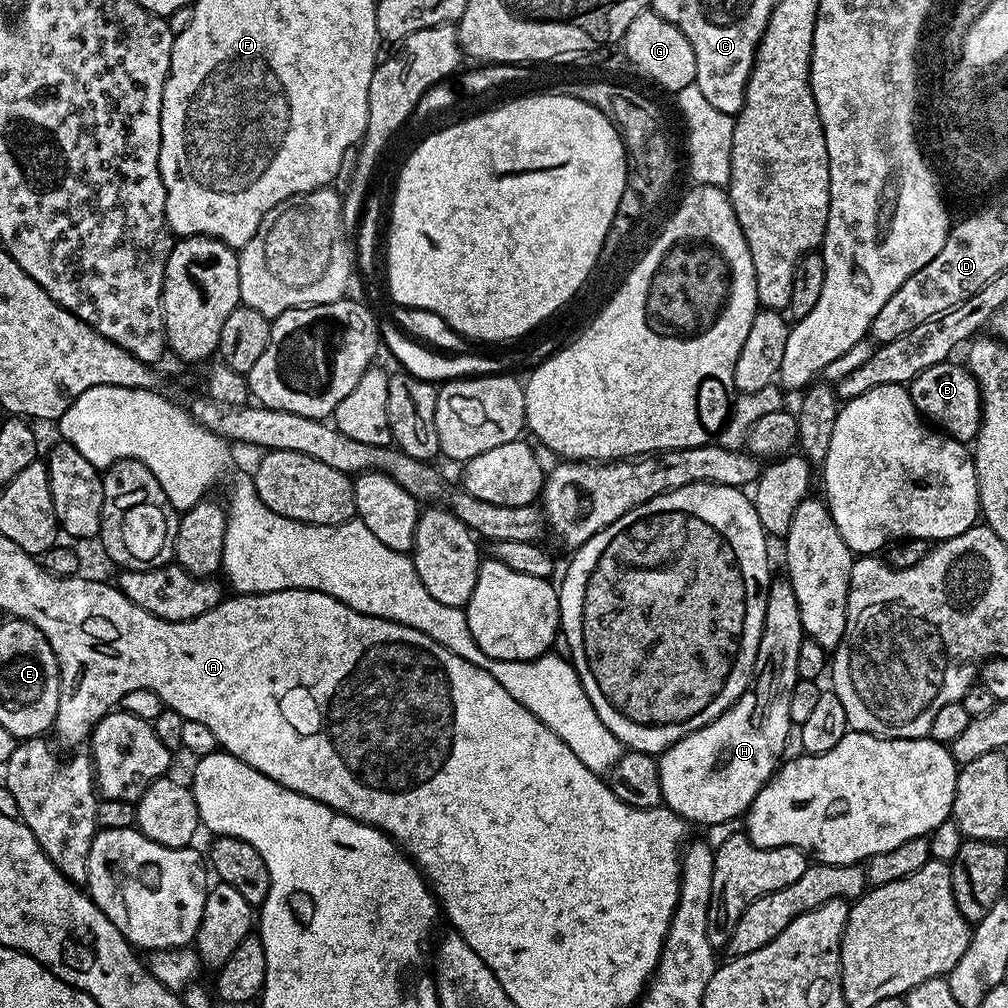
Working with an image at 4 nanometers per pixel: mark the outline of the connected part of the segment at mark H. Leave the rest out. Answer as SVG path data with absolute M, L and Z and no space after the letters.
M786 578L773 579L768 585L766 618L760 635L756 666L752 670L752 682L748 688L722 715L706 726L686 734L674 746L659 753L662 804L674 814L696 824L724 824L735 816L743 817L751 808L762 786L781 763L787 730L792 726L790 718L790 694L798 679L798 646L805 639L802 618L798 614L798 598L794 598L794 586Z

